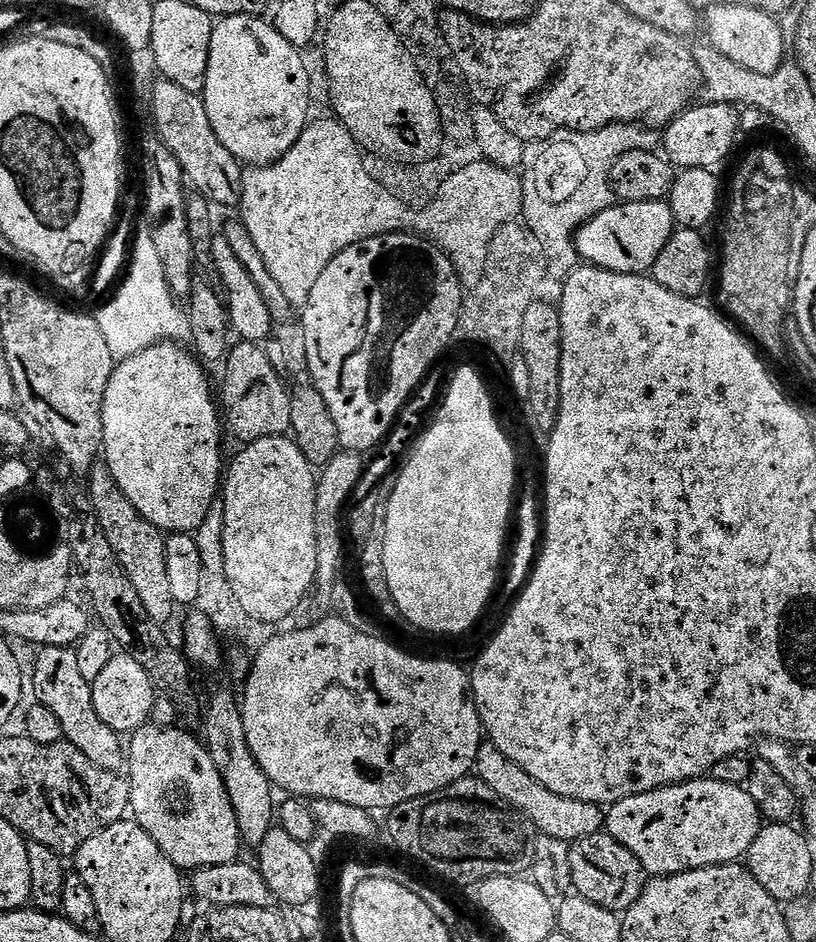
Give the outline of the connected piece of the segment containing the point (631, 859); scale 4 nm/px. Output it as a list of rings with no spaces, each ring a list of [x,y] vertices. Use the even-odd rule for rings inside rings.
[[[605,831],[573,841],[569,852],[571,889],[588,902],[622,914],[644,892],[648,876],[634,853]]]

